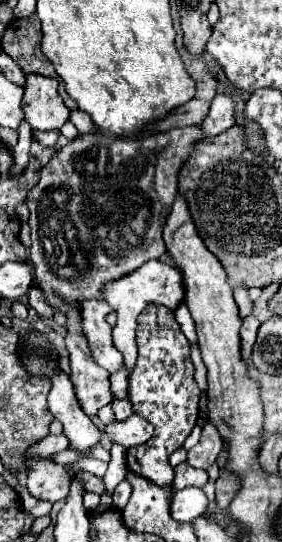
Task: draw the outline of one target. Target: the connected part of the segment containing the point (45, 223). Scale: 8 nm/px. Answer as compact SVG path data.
M199 126L171 128L147 136L145 140L121 140L109 132L89 132L71 140L41 168L39 182L27 194L27 206L31 212L31 264L35 268L35 282L43 290L51 308L59 310L67 318L65 344L71 360L71 382L75 386L77 400L87 416L95 416L99 408L111 404L109 374L91 356L87 340L81 330L79 304L83 300L101 298L101 290L107 282L119 280L141 264L165 254L165 242L161 238L163 224L171 212L177 194L177 176L183 164L189 160L195 144L203 140Z

